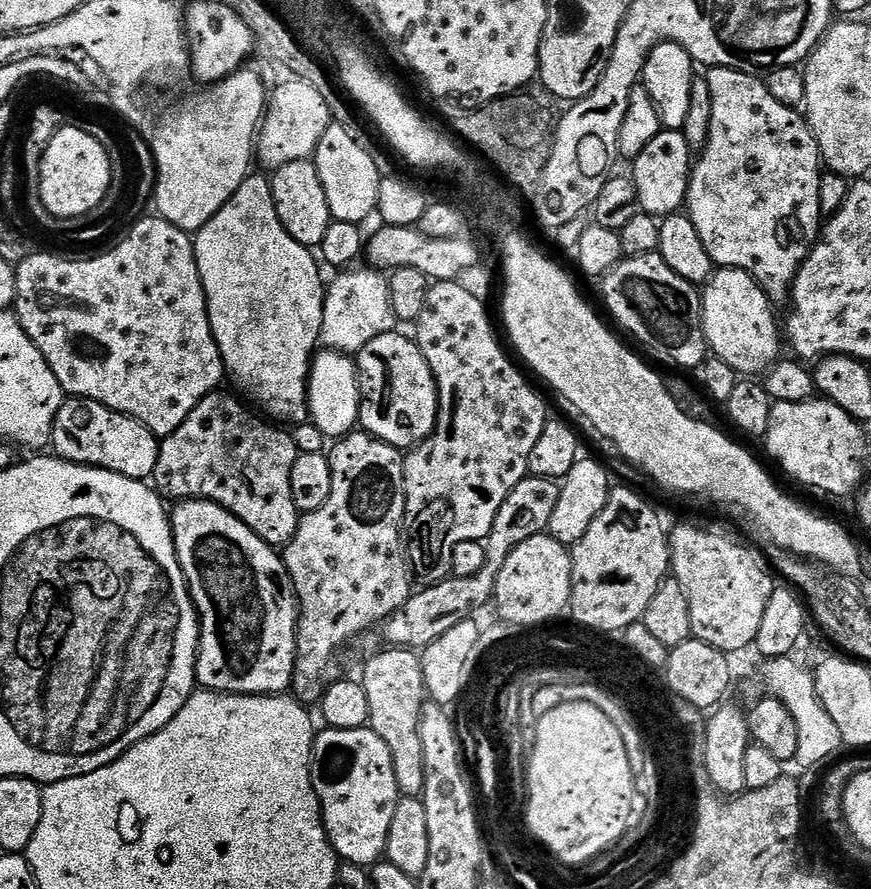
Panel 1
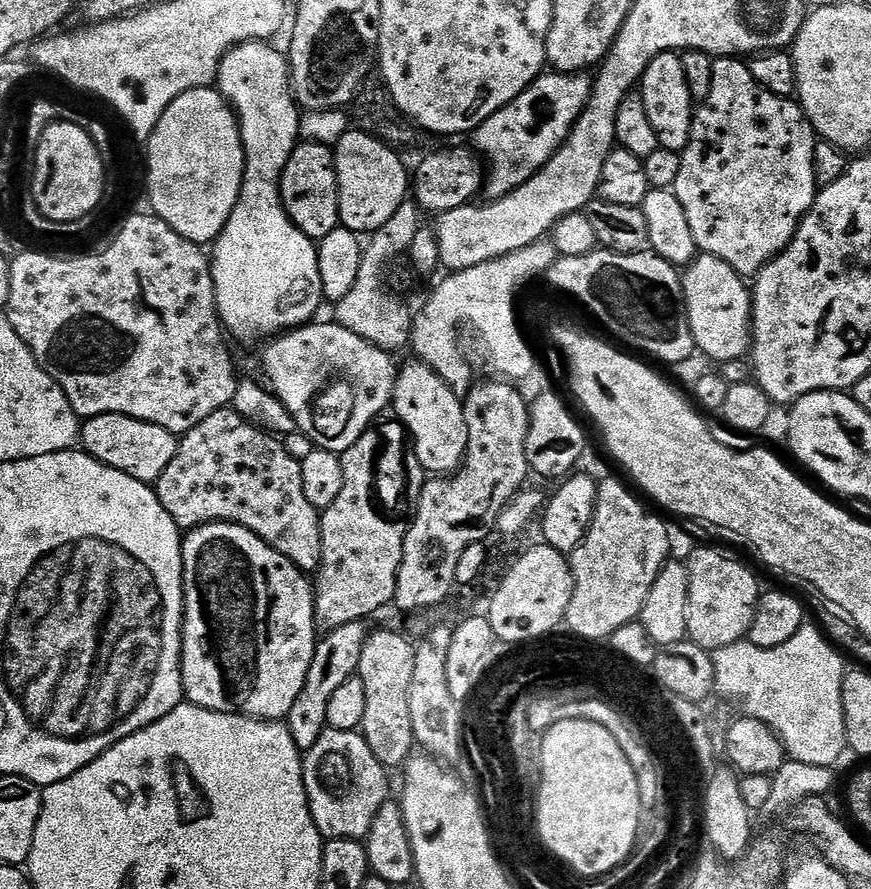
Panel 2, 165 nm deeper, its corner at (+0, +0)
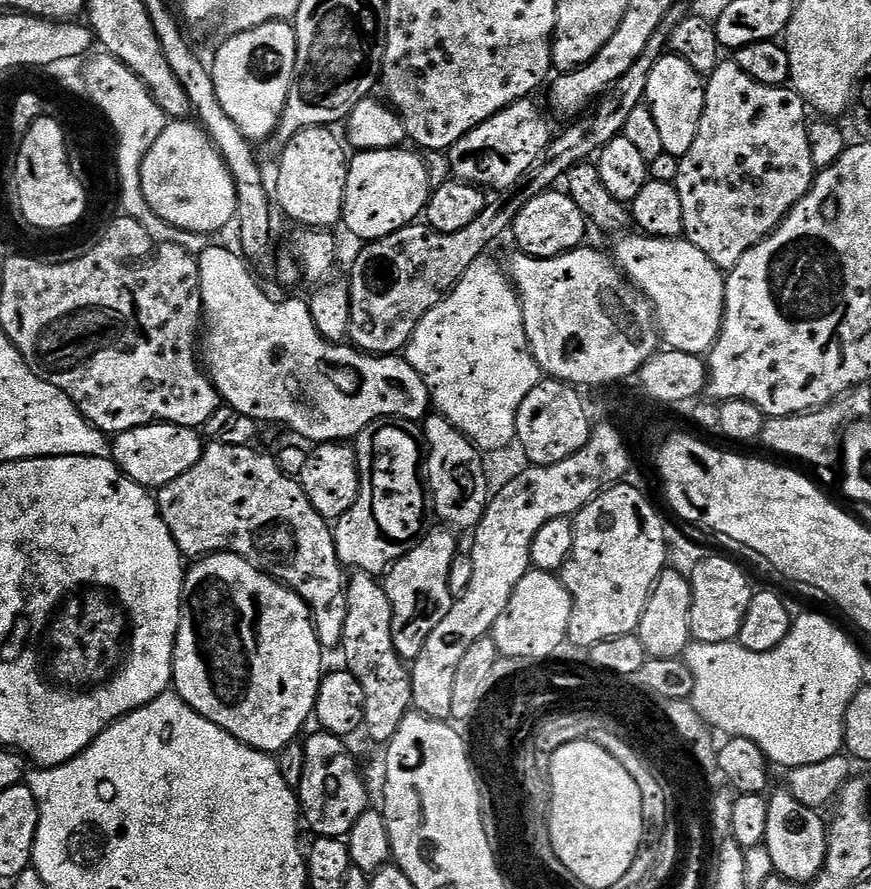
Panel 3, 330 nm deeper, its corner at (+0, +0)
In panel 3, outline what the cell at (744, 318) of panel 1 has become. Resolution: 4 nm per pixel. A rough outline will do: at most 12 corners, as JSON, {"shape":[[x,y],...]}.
{"shape":[[628,235],[614,259],[663,343],[698,357],[725,273],[686,238]]}

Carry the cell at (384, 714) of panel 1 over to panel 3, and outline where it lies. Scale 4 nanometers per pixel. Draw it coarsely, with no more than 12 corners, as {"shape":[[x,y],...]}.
{"shape":[[371,572],[347,581],[342,653],[387,742],[414,704],[392,603]]}

